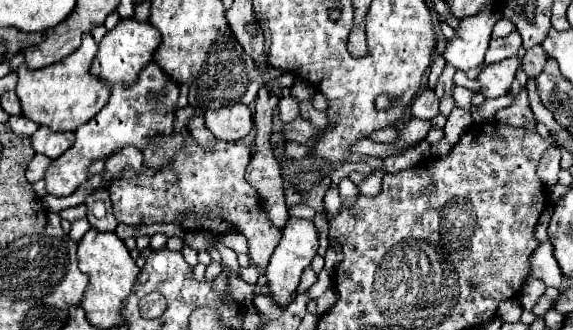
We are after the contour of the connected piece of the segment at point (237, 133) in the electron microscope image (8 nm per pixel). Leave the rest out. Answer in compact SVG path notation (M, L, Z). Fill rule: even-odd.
M244 104L222 106L204 112L204 126L220 140L236 142L244 138L252 128L252 110Z

